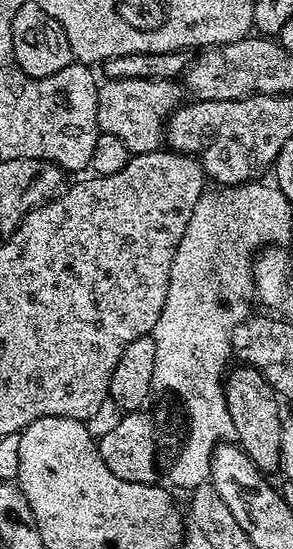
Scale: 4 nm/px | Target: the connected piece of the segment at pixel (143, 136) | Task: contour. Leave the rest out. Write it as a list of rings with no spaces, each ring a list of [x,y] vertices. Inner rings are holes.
[[[111,78],[98,87],[96,120],[99,131],[108,136],[117,136],[131,155],[147,154],[159,149],[164,142],[164,123],[184,102],[184,90],[177,81],[124,80]]]

